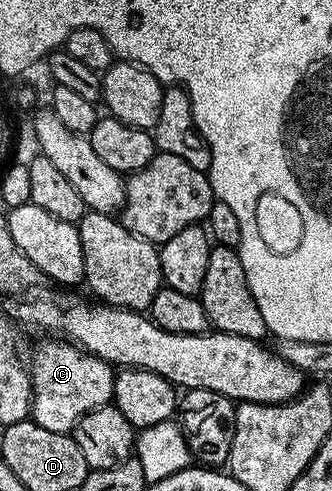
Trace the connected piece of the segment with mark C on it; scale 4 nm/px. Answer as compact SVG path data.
M48 339L32 353L30 376L32 379L31 420L46 431L71 434L76 424L90 411L109 404L114 391L116 373L113 366L87 353L79 345L63 339Z

